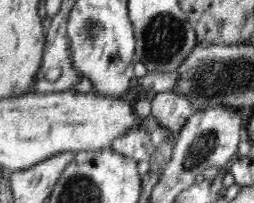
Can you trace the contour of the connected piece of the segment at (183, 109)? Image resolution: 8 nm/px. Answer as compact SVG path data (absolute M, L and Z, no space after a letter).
M166 91L151 95L152 111L151 122L161 129L171 131L171 141L175 142L177 132L184 125L186 118L195 112L191 101L185 95L179 95L175 91Z

